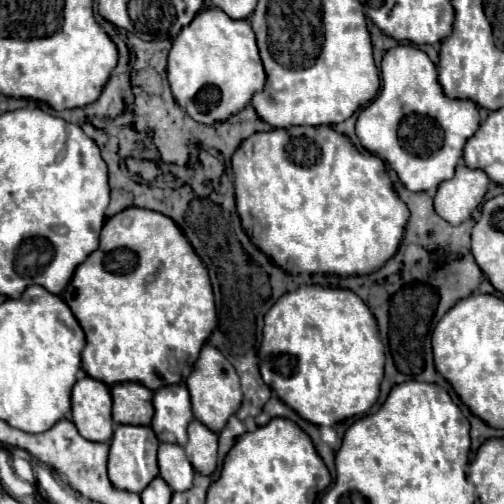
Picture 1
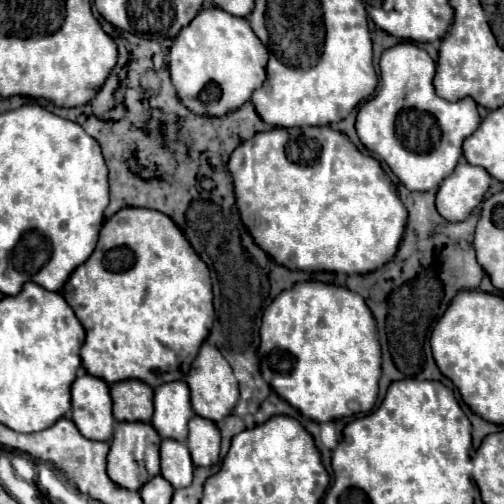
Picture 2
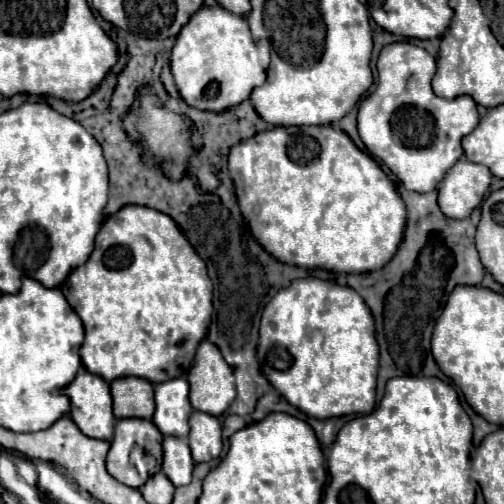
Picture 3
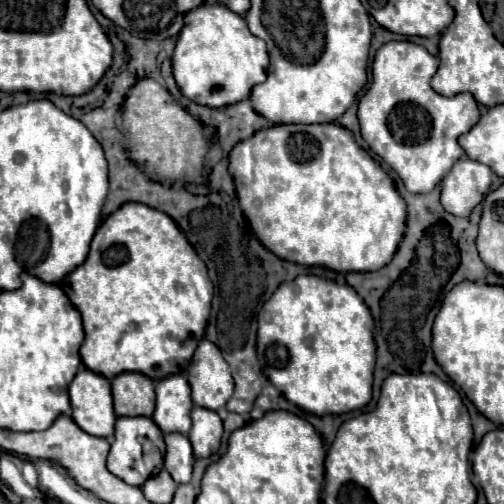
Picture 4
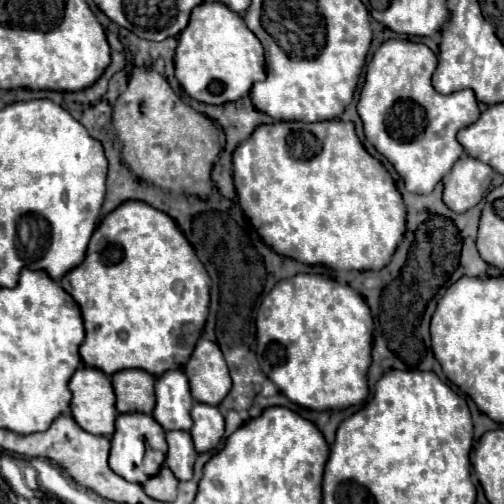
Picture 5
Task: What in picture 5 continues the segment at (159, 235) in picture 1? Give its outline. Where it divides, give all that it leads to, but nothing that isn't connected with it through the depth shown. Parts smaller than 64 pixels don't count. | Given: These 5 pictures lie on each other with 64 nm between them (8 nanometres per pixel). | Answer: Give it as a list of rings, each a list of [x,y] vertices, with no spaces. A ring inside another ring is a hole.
[[[124,202],[114,212],[110,212],[100,222],[96,232],[92,234],[84,264],[80,264],[72,272],[64,274],[64,278],[60,280],[60,286],[76,300],[76,304],[78,304],[78,308],[82,312],[86,338],[84,338],[84,342],[80,346],[80,356],[82,356],[84,364],[90,366],[90,368],[102,370],[106,376],[112,376],[112,374],[116,374],[116,372],[120,372],[124,368],[140,368],[140,370],[144,370],[144,372],[148,372],[152,376],[162,376],[164,372],[168,372],[172,368],[180,368],[182,370],[184,364],[188,362],[188,356],[192,354],[192,348],[196,346],[196,342],[198,342],[198,338],[200,338],[200,334],[204,330],[206,316],[208,316],[208,306],[210,306],[210,276],[208,276],[204,264],[200,264],[194,248],[190,246],[190,242],[184,238],[184,234],[180,232],[176,222],[168,214],[148,206],[144,202]]]

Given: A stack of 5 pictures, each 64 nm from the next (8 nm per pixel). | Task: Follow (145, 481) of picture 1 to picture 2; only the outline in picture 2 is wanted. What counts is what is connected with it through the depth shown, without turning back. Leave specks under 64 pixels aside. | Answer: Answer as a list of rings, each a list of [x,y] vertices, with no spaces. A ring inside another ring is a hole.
[[[116,422],[114,438],[110,442],[108,452],[108,476],[122,488],[140,490],[144,482],[150,478],[146,464],[138,460],[138,443],[146,443],[152,438],[152,444],[158,446],[158,438],[154,428],[144,422]],[[146,438],[146,439],[142,439]],[[142,472],[146,478],[142,478]]]

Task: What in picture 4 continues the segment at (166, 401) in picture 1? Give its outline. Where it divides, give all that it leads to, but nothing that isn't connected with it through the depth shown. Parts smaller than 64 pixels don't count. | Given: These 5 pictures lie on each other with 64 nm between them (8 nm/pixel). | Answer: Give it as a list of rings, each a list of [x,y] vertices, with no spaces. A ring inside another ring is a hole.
[[[172,374],[156,384],[156,424],[164,434],[168,432],[184,432],[188,434],[192,422],[192,398],[190,384],[182,374]]]

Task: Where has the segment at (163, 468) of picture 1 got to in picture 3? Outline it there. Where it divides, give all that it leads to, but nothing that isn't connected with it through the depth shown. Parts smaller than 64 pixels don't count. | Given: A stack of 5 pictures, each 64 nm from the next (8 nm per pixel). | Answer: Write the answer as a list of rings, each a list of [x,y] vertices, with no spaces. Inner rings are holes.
[[[176,436],[164,438],[164,452],[162,452],[162,472],[174,486],[186,486],[192,478],[194,460],[188,448],[188,442]]]

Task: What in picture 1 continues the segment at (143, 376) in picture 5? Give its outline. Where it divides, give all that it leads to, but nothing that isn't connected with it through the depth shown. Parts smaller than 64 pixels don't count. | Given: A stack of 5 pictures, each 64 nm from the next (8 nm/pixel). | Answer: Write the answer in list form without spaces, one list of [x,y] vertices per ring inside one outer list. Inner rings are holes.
[[[136,382],[114,384],[112,394],[112,418],[118,424],[144,424],[150,426],[154,416],[152,408],[152,390]]]

